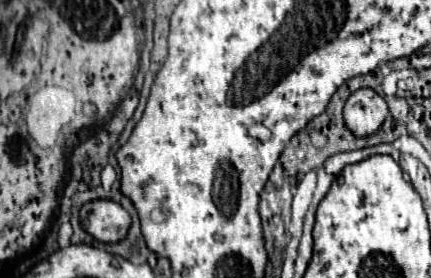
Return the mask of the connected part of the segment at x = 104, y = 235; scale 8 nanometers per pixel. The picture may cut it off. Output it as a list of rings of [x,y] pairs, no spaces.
[[[98,199],[80,209],[82,227],[102,243],[118,243],[126,237],[130,227],[130,215],[120,203]]]

